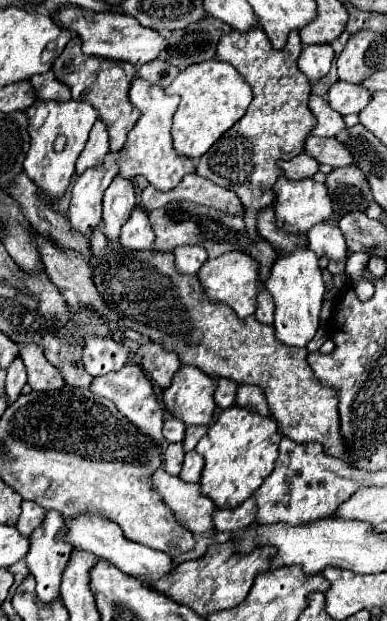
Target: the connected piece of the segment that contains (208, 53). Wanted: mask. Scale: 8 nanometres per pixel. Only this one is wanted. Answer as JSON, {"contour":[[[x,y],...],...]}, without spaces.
{"contour":[[[207,16],[203,22],[195,22],[195,26],[187,26],[187,30],[175,30],[169,38],[169,48],[161,54],[163,60],[185,70],[191,64],[205,62],[215,58],[215,46],[219,38],[233,28],[225,22]]]}

